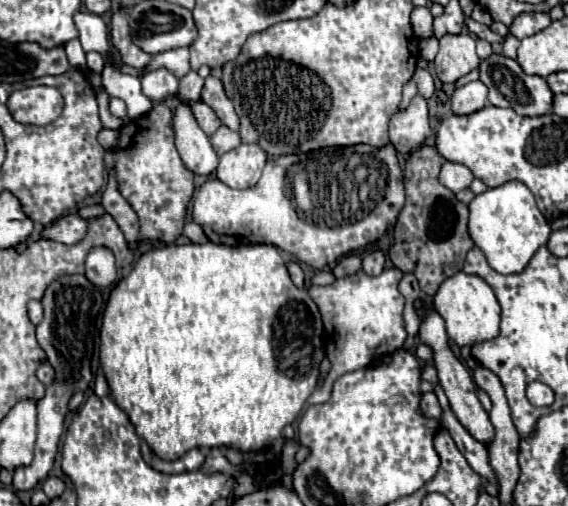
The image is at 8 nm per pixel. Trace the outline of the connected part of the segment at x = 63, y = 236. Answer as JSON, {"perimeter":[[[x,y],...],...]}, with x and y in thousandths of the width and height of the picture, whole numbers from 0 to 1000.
{"perimeter":[[[121,423],[121,427],[111,427],[104,439],[83,447],[76,455],[76,466],[111,482],[136,482],[150,470],[153,451],[157,451],[157,439],[150,431],[136,423]]]}

